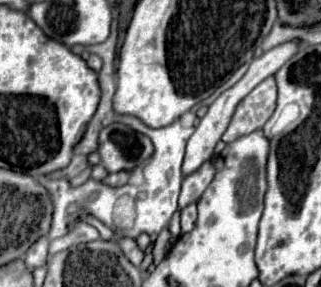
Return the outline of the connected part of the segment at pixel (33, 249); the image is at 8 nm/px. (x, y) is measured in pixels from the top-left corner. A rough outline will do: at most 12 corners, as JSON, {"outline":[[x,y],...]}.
{"outline":[[47,237],[29,247],[25,253],[25,265],[29,269],[45,265]]}

